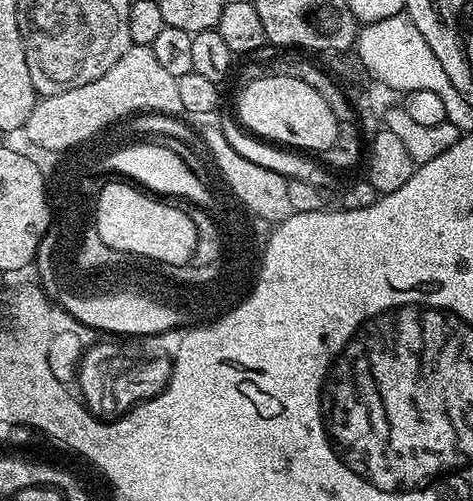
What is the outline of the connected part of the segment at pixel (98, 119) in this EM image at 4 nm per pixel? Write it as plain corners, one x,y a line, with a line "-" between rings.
132,44
97,82
85,82
85,86
42,97
29,114
25,129
37,146
59,152
94,141
102,128
111,128
140,112
184,115
177,76
162,68
149,44

